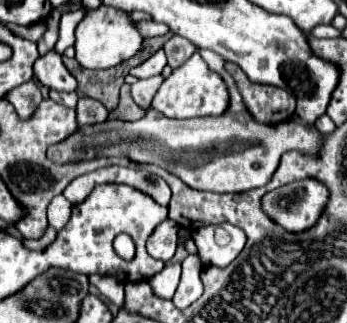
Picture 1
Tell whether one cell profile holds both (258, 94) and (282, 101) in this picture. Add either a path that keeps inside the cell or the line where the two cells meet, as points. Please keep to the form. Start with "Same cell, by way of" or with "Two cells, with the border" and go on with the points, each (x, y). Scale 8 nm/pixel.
Same cell, by way of (266, 107)

